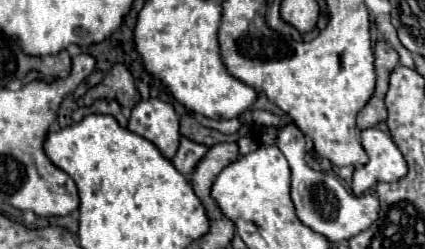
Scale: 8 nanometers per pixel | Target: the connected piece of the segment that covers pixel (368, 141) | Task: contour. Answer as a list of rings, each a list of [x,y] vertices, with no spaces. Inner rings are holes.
[[[371,127],[361,131],[361,141],[369,155],[369,163],[357,167],[353,173],[351,189],[355,195],[363,195],[369,187],[375,187],[381,181],[399,181],[407,175],[407,161],[391,135]]]

